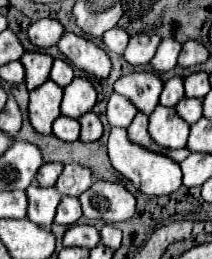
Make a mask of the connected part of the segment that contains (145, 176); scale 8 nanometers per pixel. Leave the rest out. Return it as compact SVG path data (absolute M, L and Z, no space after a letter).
M114 127L110 131L108 137L108 155L112 161L112 167L122 173L126 179L130 179L134 183L134 187L138 191L142 191L144 195L170 195L172 191L176 191L182 185L182 169L180 165L162 155L162 153L154 153L134 141L128 139L128 131L124 127Z

